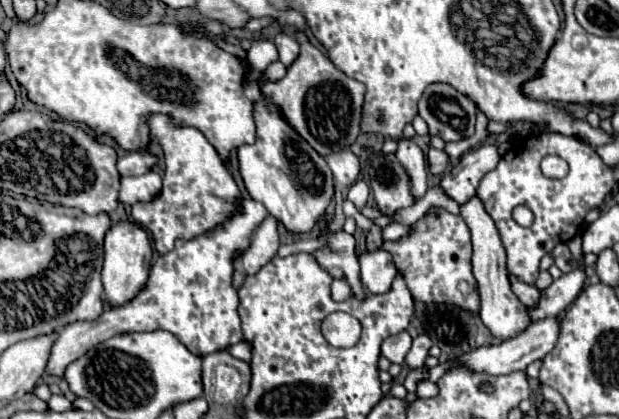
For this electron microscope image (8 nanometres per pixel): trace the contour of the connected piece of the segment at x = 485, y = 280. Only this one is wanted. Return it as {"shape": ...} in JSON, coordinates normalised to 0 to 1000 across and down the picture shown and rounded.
{"shape":[[[764,468],[751,492],[745,492],[745,516],[761,549],[764,573],[764,659],[771,668],[771,697],[777,711],[777,764],[793,788],[796,802],[816,811],[842,797],[855,778],[855,759],[848,730],[832,711],[826,683],[819,673],[819,640],[816,640],[816,592],[809,582],[806,554],[793,525],[793,516],[780,501],[780,487],[771,468]]]}

